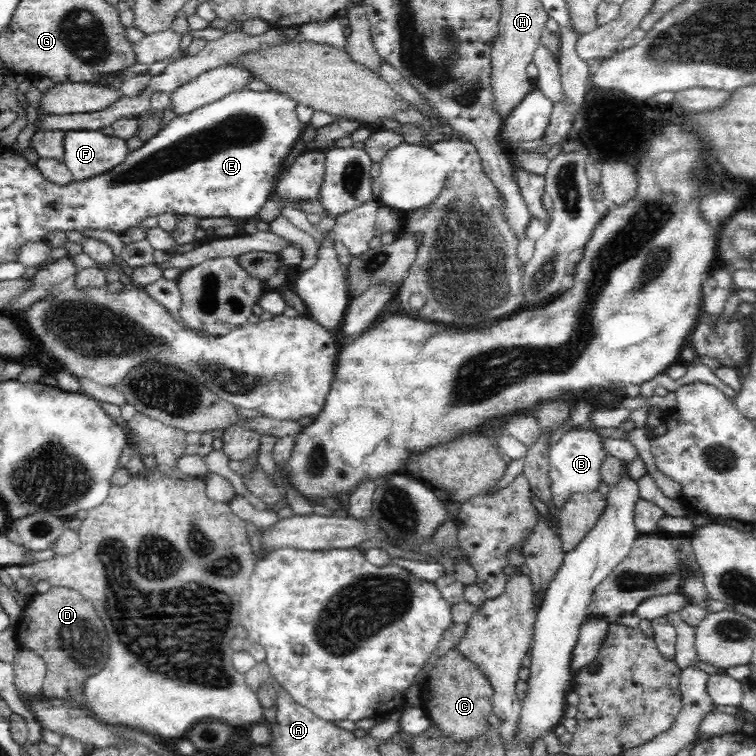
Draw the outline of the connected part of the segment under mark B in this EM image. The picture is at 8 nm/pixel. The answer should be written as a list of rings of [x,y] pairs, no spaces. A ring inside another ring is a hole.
[[[572,429],[562,435],[560,440],[549,448],[549,482],[551,485],[552,503],[561,508],[576,493],[598,491],[602,479],[602,464],[608,458],[606,442],[608,438],[594,429]]]

